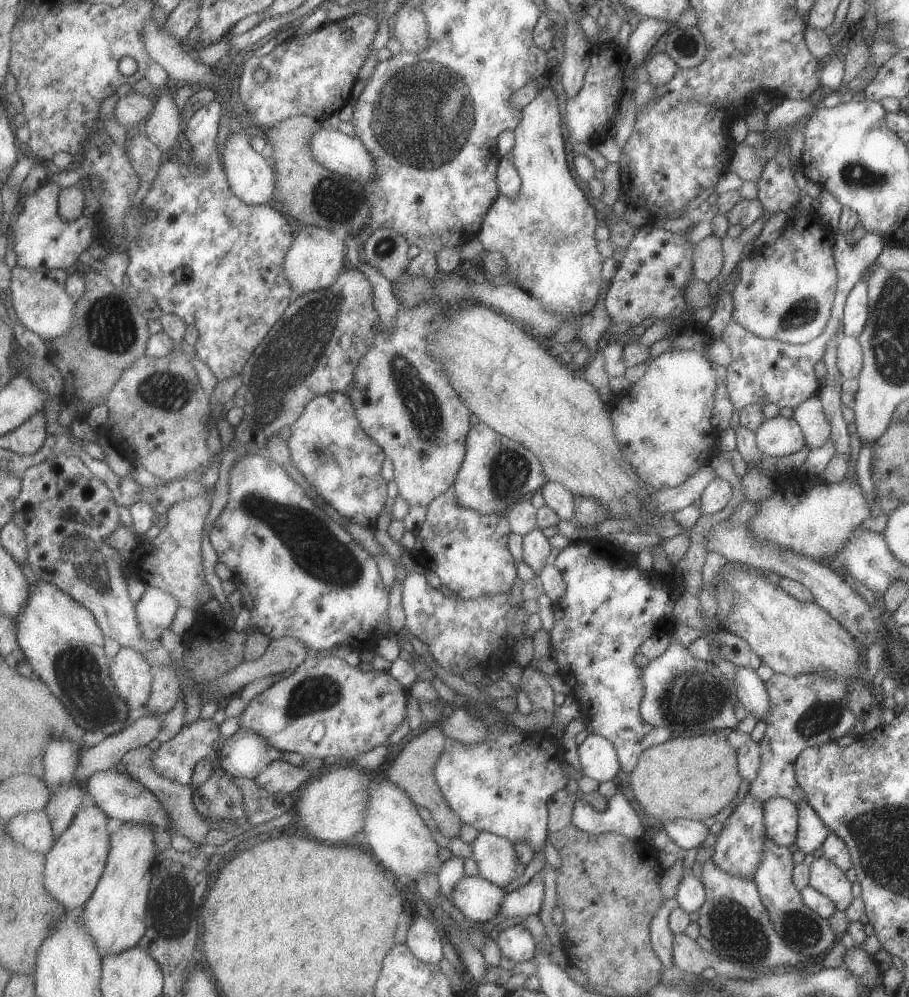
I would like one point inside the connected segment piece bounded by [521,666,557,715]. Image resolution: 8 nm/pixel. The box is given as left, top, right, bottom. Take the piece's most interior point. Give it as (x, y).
(534, 684)

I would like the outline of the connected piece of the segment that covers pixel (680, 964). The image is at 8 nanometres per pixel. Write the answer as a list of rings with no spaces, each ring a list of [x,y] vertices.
[[[684,933],[672,935],[672,959],[673,964],[682,973],[689,973],[695,977],[700,976],[704,968],[712,967],[717,960],[713,954],[707,954]]]

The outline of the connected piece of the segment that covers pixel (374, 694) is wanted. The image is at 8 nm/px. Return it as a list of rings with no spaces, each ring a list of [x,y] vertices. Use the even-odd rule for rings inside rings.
[[[312,653],[305,662],[298,666],[297,670],[287,678],[281,679],[279,682],[274,683],[273,686],[268,688],[266,691],[263,691],[261,694],[257,695],[253,700],[249,702],[246,706],[246,709],[241,715],[242,718],[242,728],[247,730],[254,730],[259,734],[262,734],[269,742],[270,746],[273,745],[275,748],[278,748],[282,751],[287,752],[297,752],[304,757],[319,757],[325,762],[336,762],[344,763],[352,758],[355,758],[358,754],[363,754],[369,751],[372,751],[378,746],[389,744],[391,740],[391,734],[397,730],[397,726],[407,718],[407,702],[409,702],[410,693],[406,691],[406,686],[403,686],[397,678],[395,678],[390,672],[377,671],[373,668],[372,671],[363,670],[359,666],[351,666],[349,662],[328,653]],[[321,722],[325,726],[325,734],[322,736],[322,739],[319,742],[313,742],[311,740],[311,730]]]

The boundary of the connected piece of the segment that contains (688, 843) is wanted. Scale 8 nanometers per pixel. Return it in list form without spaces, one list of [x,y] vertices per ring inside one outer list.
[[[676,818],[665,821],[660,827],[665,834],[676,842],[676,845],[683,850],[699,848],[700,844],[708,835],[706,828],[701,820],[691,820],[689,818]]]

